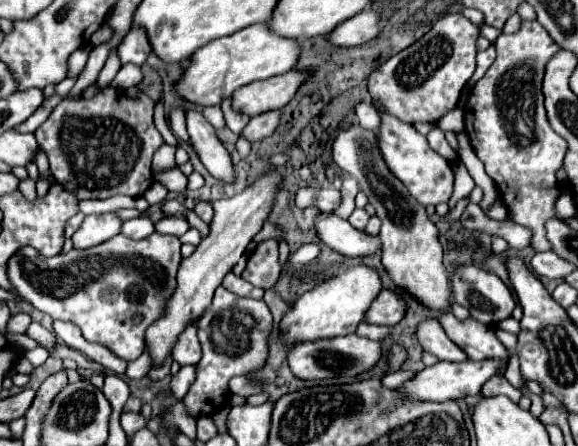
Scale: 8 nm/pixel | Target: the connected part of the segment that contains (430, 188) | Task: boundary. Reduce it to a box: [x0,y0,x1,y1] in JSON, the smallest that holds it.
[378,115,454,205]

